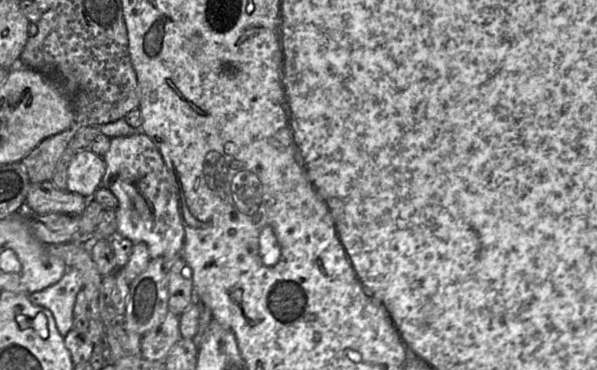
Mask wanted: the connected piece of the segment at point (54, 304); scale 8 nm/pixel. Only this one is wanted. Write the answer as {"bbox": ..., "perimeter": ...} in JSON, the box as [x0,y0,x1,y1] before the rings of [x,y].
{"bbox":[28,268,82,337],"perimeter":[[[68,268],[57,283],[28,297],[33,304],[52,312],[57,328],[64,337],[73,328],[76,296],[82,288],[80,272],[75,268]]]}

